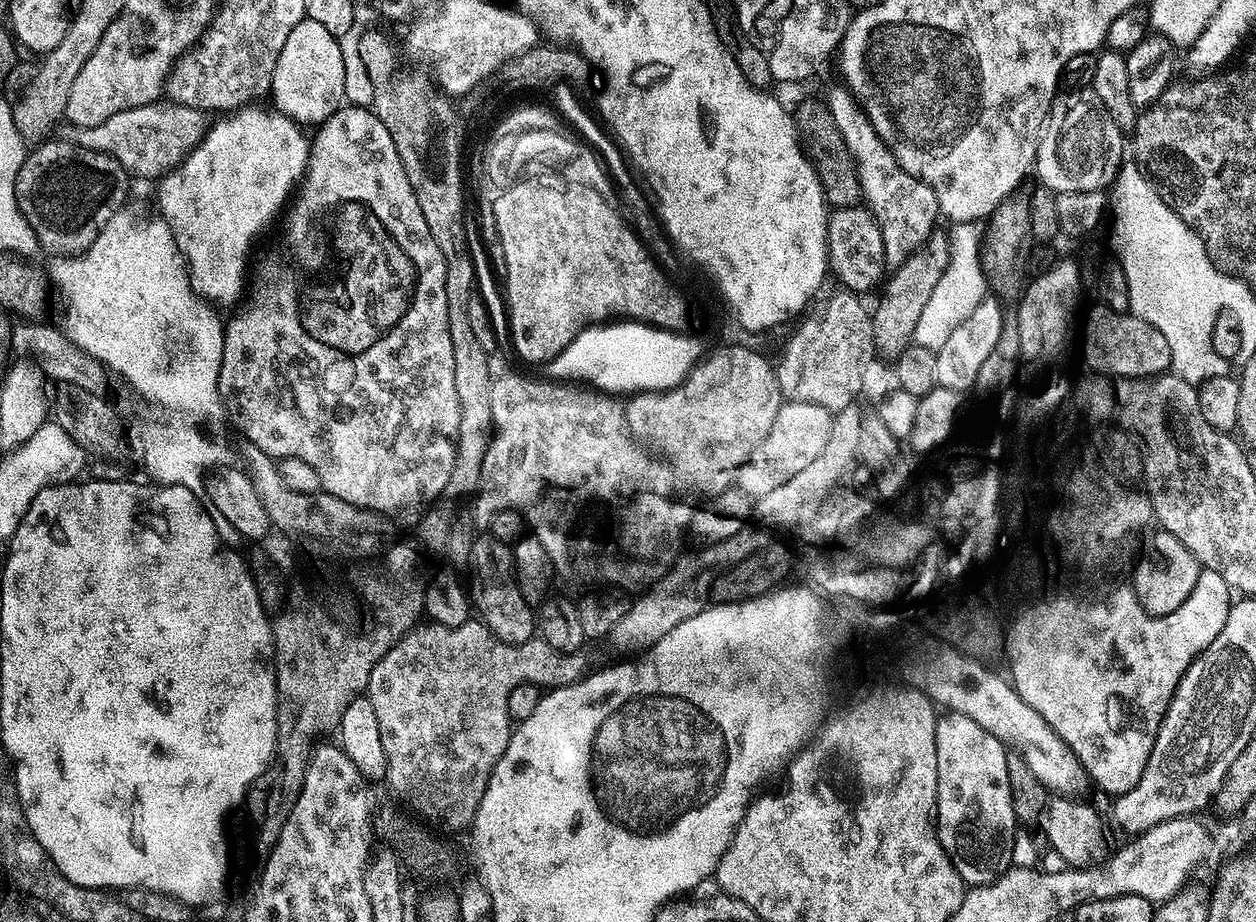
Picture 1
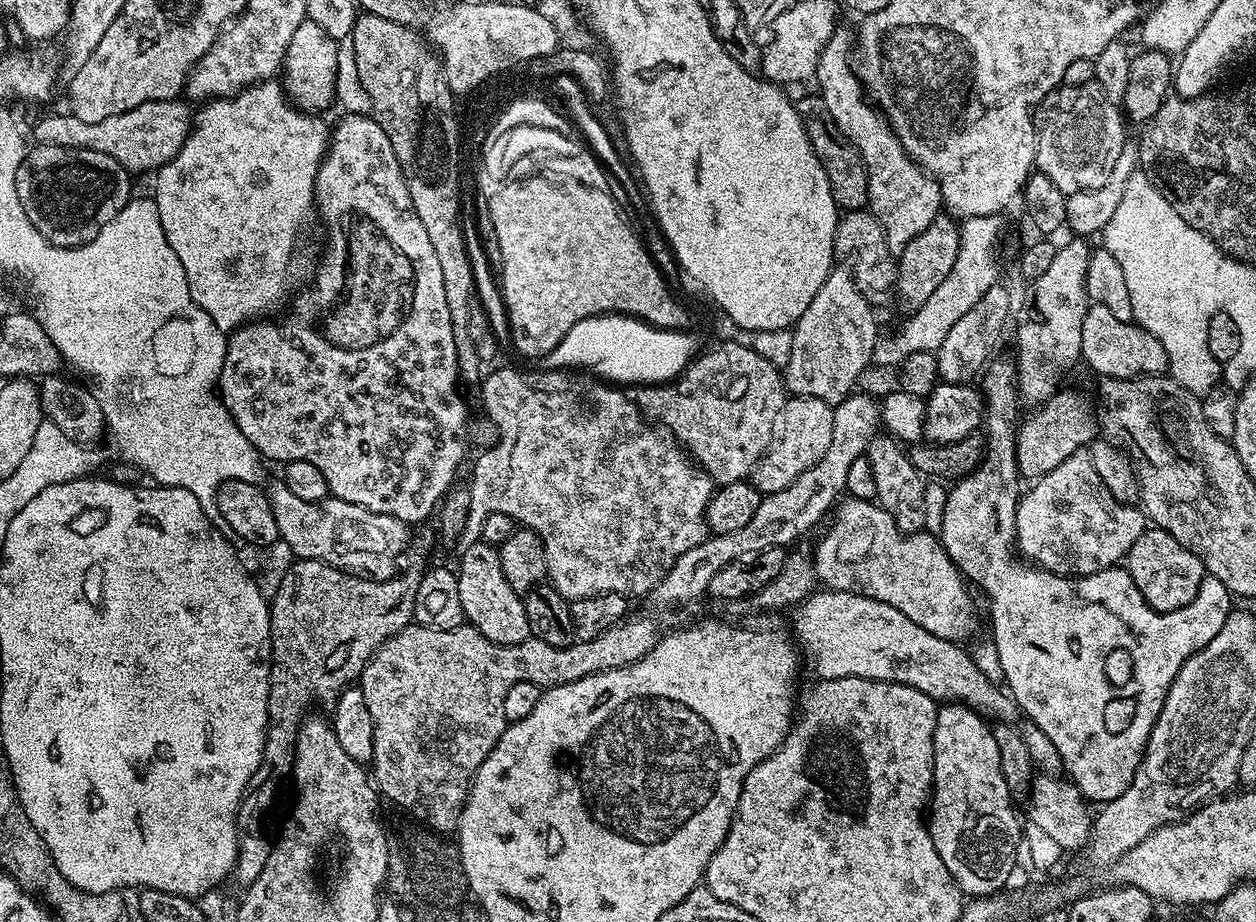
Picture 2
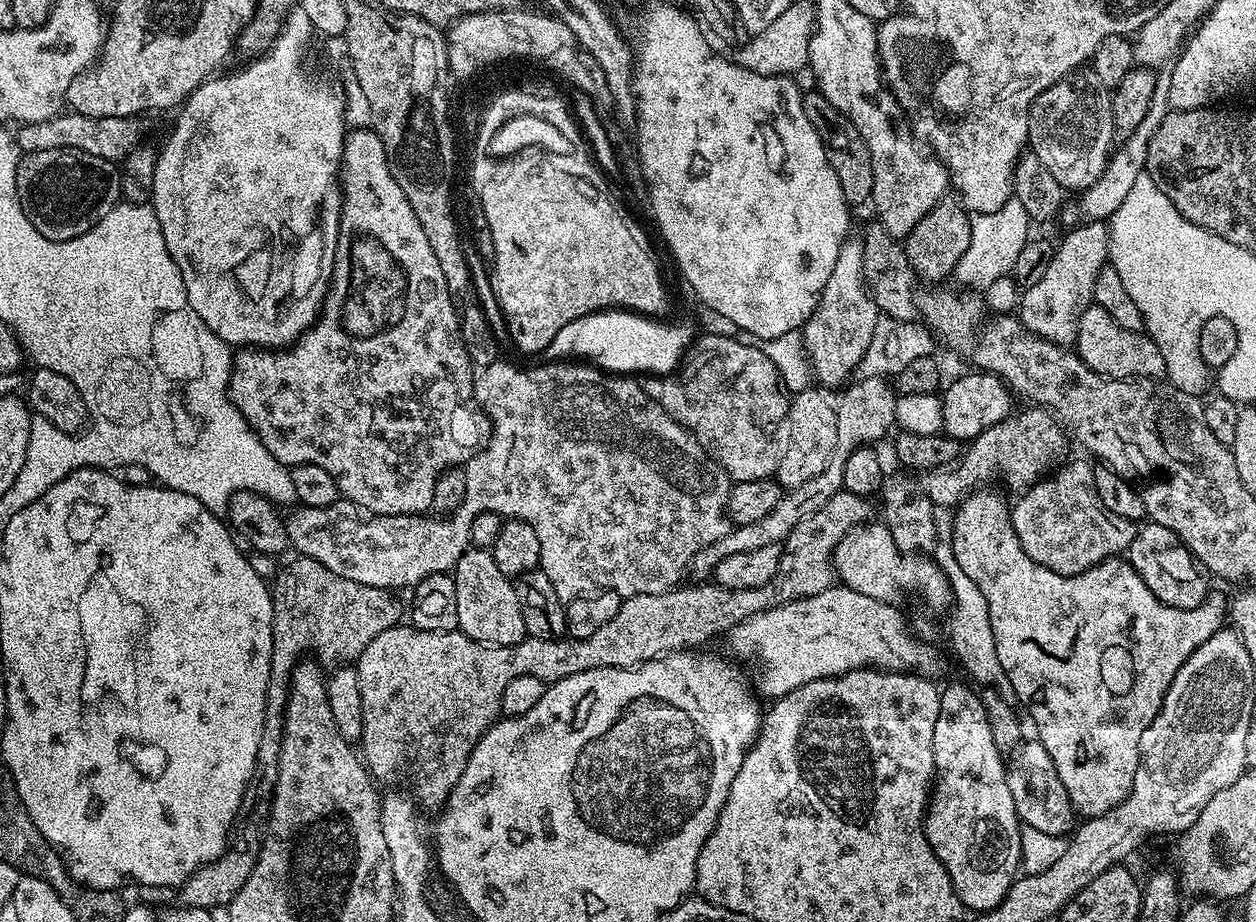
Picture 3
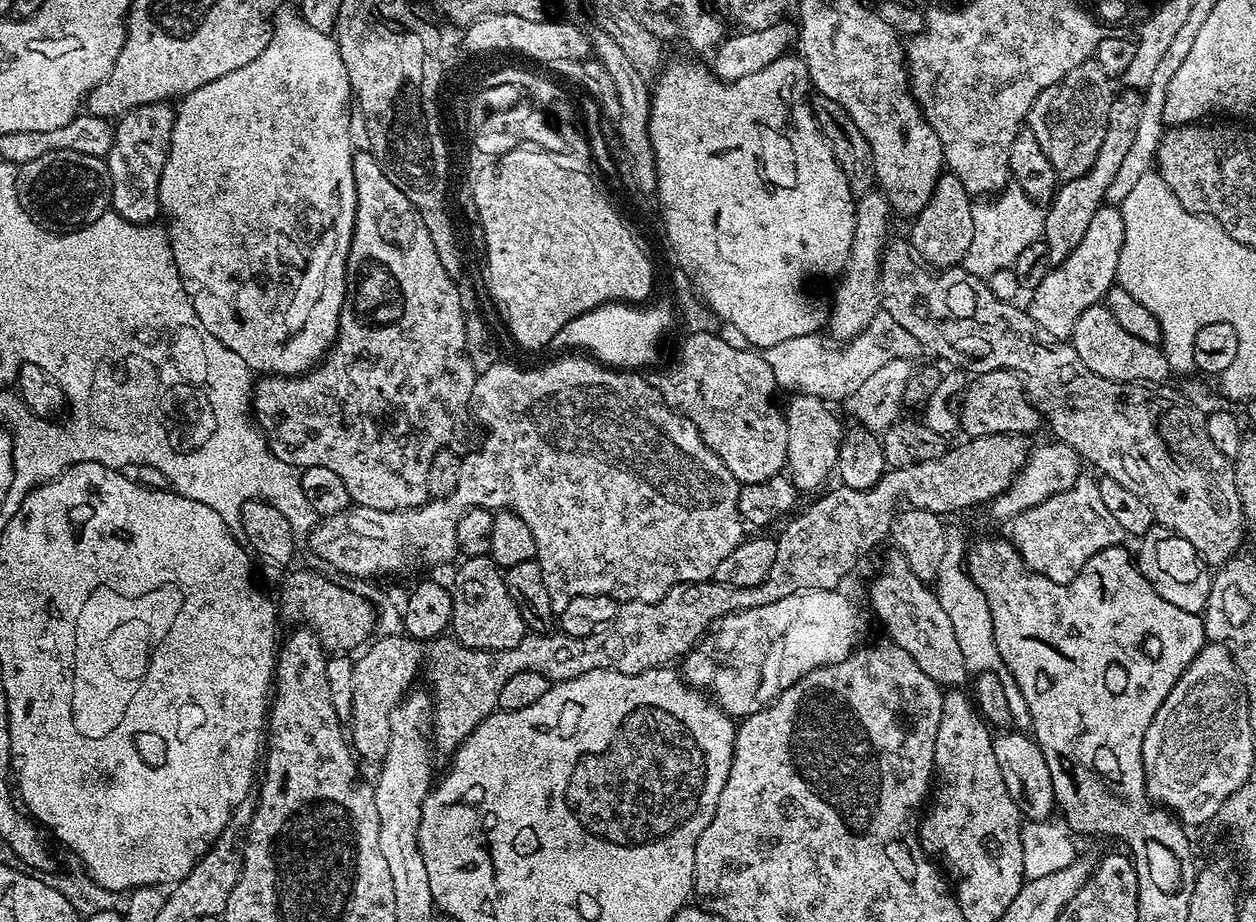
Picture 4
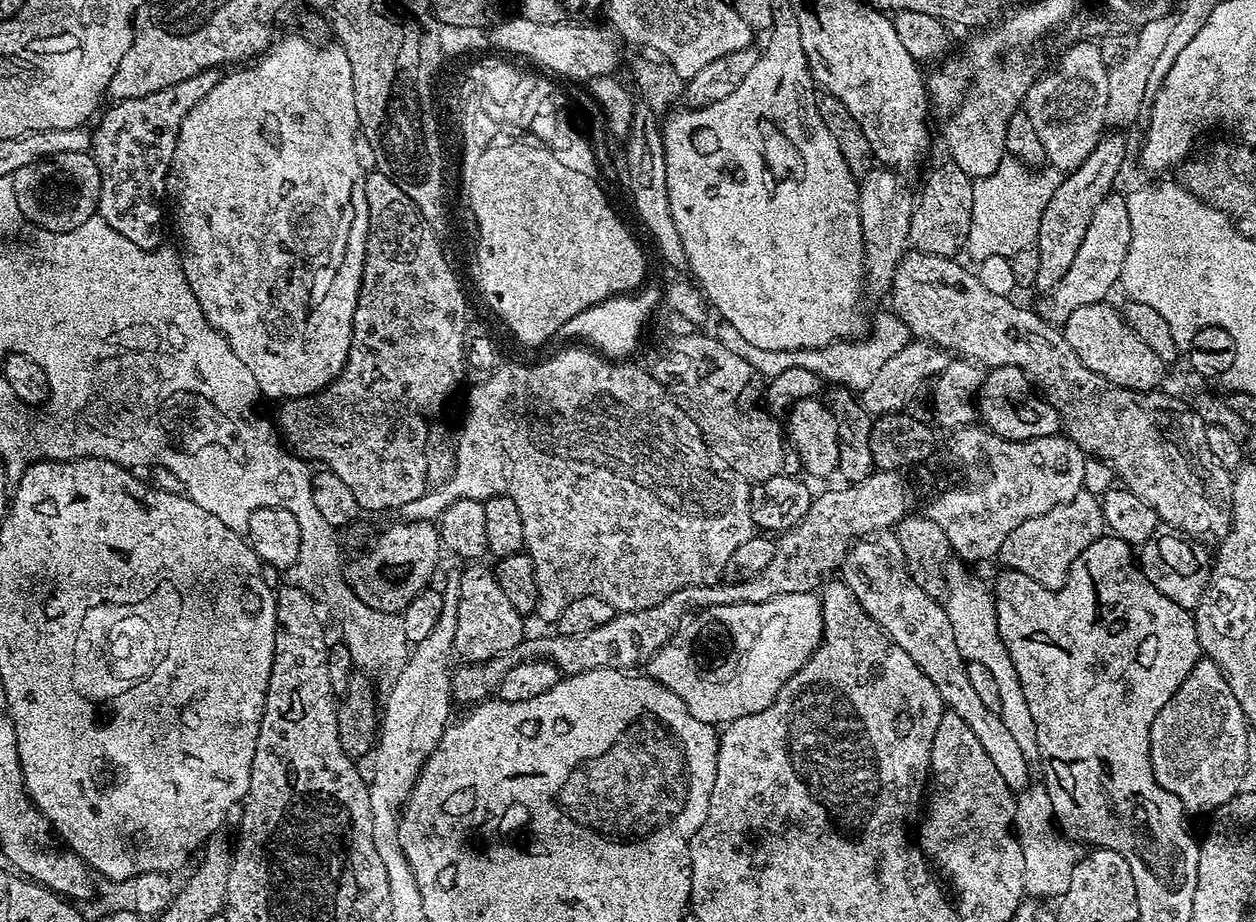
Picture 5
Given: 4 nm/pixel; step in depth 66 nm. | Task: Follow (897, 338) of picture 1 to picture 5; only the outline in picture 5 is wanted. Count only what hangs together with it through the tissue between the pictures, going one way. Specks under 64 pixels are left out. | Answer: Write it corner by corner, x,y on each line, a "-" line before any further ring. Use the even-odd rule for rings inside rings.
951,158
945,159
945,164
940,164
924,180
924,189
915,201
910,218
910,234
908,239
911,247
917,252
925,252
931,256
946,256
949,258
959,257
965,251
970,234
970,218
974,210
974,190
972,189
974,181
972,177
962,170

